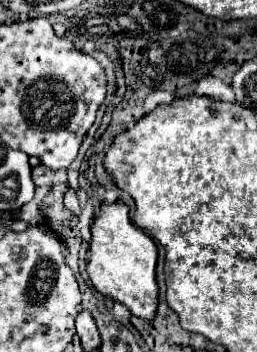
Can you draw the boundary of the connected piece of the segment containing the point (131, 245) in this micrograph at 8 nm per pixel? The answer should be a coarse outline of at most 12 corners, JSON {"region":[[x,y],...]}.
{"region":[[128,206],[100,208],[92,286],[152,320],[158,248]]}

